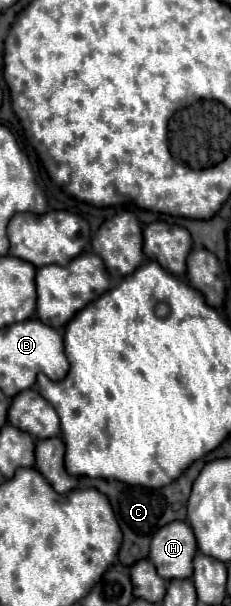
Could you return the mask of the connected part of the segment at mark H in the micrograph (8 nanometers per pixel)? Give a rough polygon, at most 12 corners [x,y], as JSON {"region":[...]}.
{"region":[[186,522],[160,528],[150,560],[162,578],[190,578],[196,538]]}

